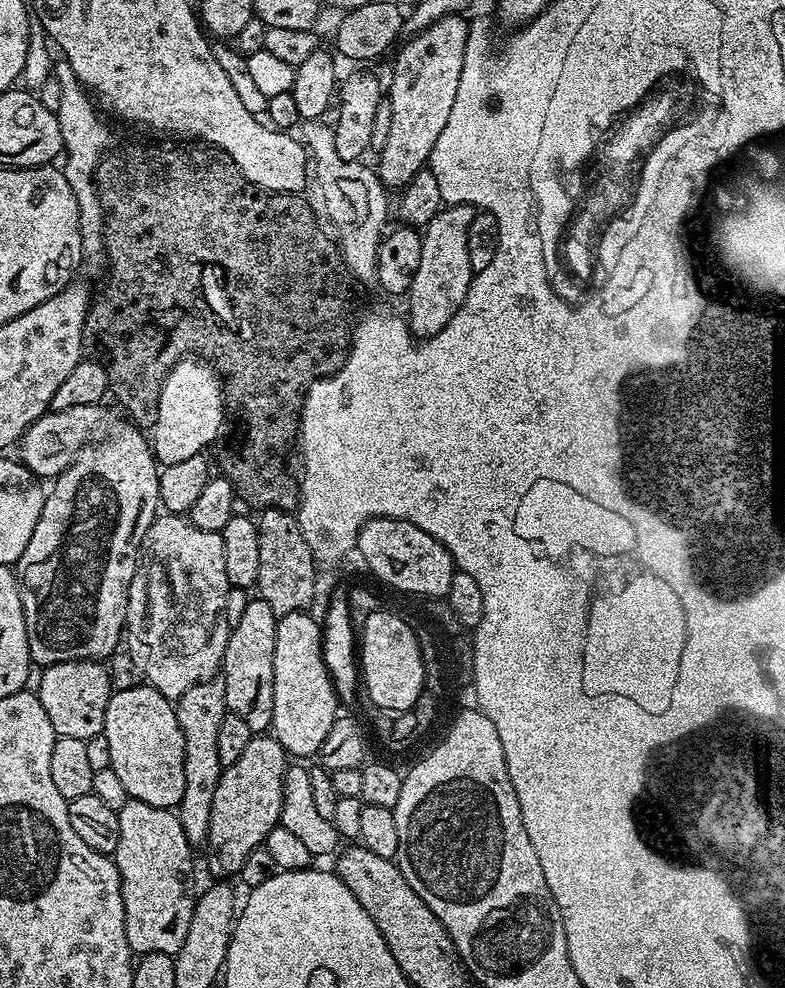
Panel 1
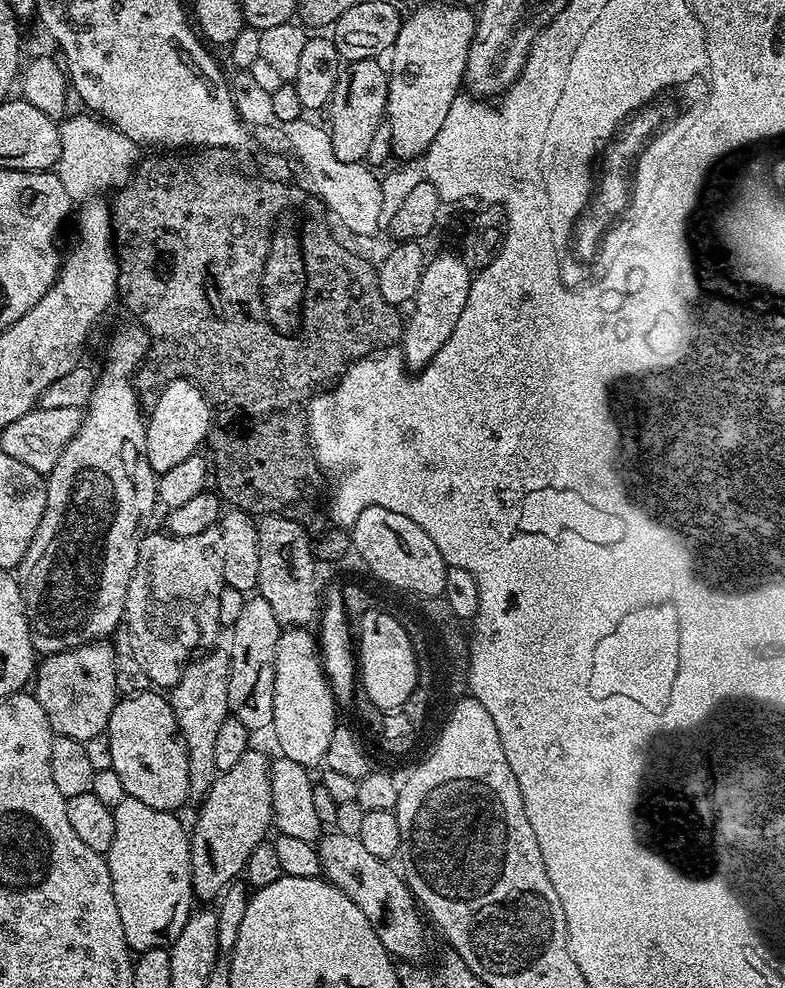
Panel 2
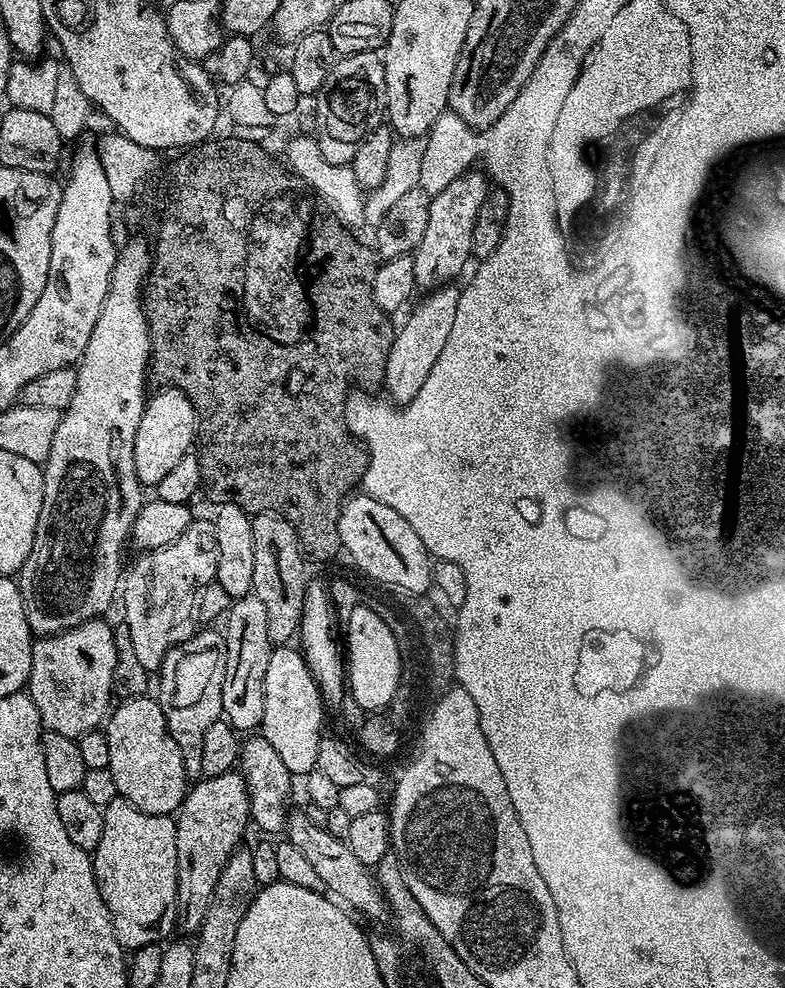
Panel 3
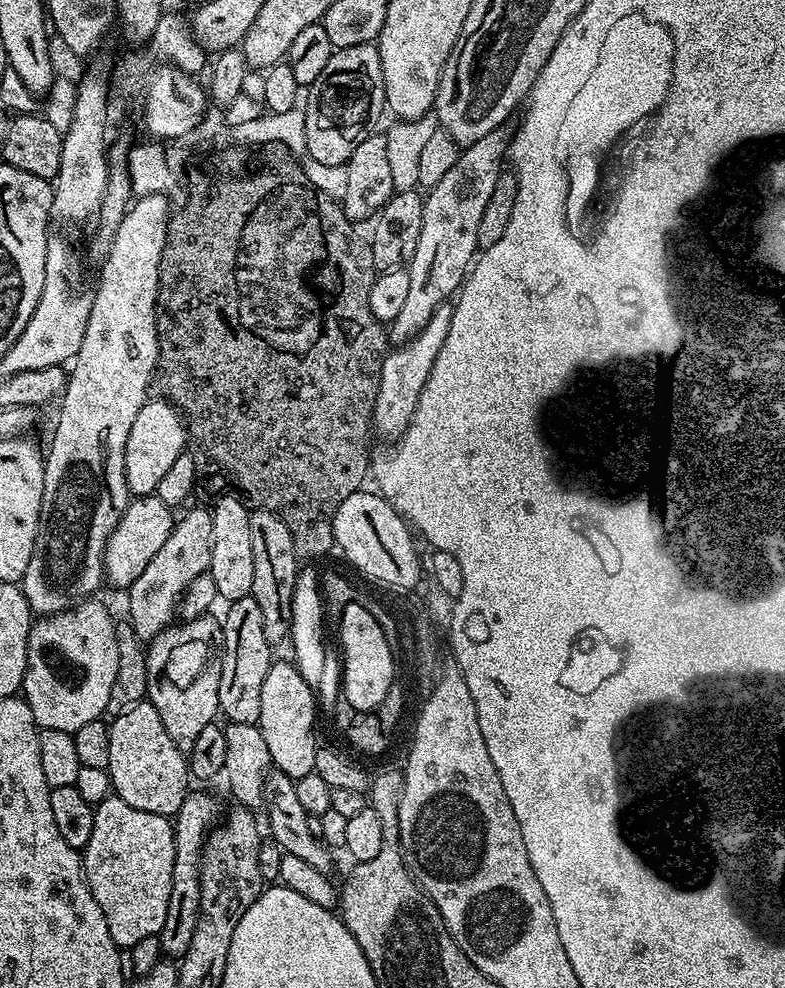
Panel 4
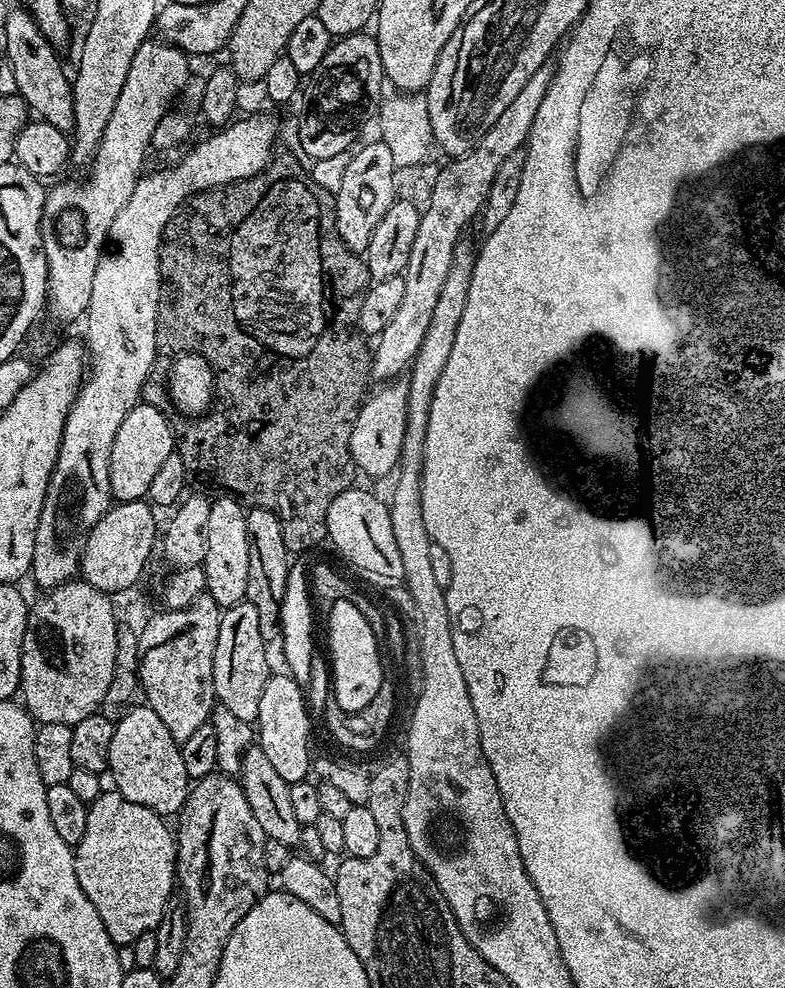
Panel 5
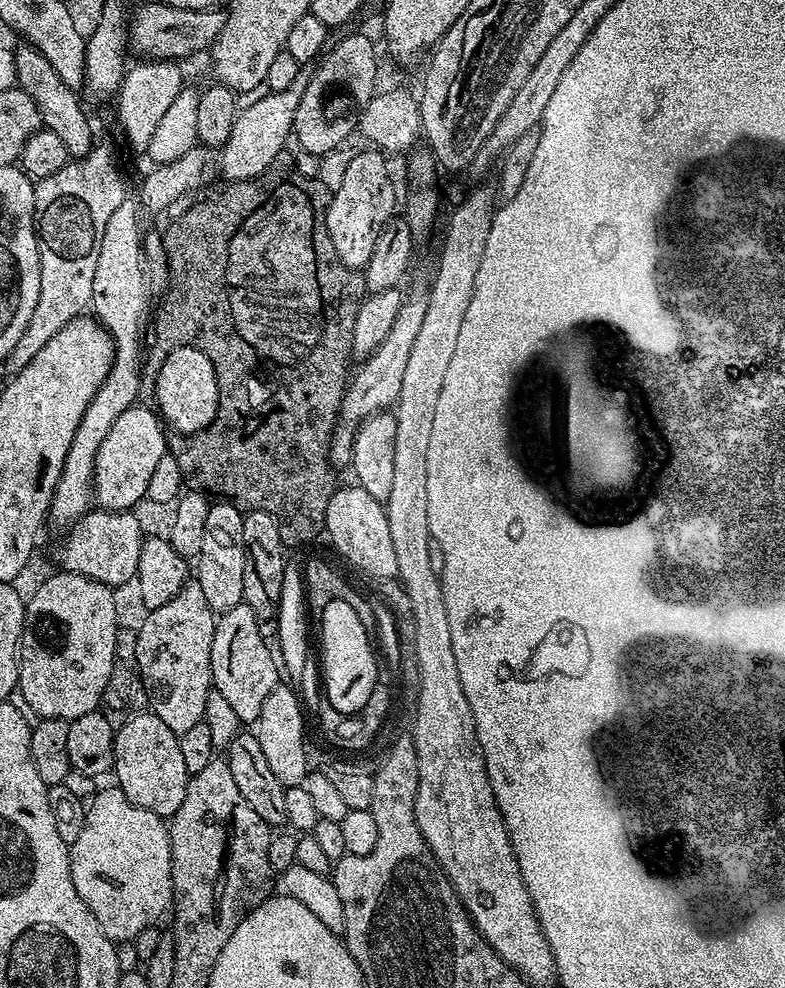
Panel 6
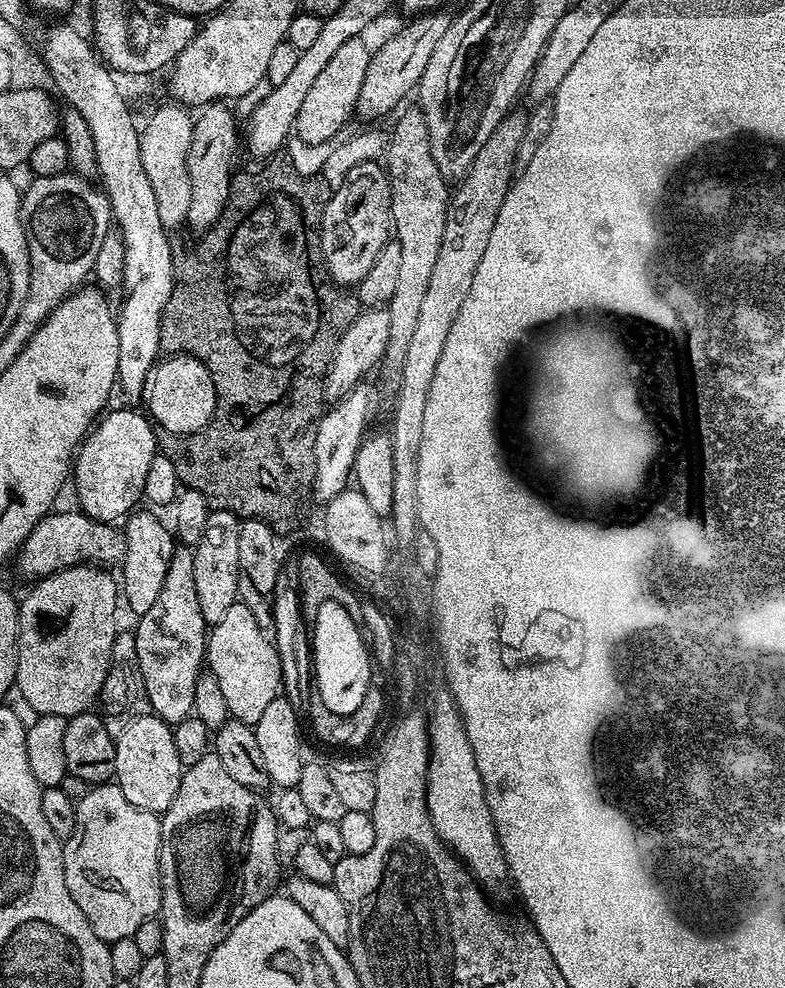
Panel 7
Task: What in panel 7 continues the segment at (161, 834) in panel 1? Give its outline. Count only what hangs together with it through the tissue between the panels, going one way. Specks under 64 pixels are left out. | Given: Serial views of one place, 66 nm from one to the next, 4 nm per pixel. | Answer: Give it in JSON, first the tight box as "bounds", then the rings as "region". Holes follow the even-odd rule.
{"bounds":[63,782,162,942],"region":[[[105,782],[89,787],[86,798],[76,801],[76,821],[74,822],[74,834],[63,841],[64,850],[64,873],[66,874],[66,890],[70,890],[70,898],[78,902],[78,910],[86,914],[86,922],[94,926],[94,934],[106,942],[113,942],[118,939],[130,939],[135,937],[138,926],[142,922],[153,919],[160,911],[160,899],[162,898],[162,886],[160,885],[160,816],[150,810],[138,810],[138,806],[126,802],[126,794],[115,782]]]}

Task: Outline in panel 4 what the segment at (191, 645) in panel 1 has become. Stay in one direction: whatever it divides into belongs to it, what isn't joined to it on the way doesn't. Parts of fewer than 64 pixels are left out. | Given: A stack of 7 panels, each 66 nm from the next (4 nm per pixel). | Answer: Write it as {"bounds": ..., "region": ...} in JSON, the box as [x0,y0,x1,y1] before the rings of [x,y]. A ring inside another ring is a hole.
{"bounds":[126,507,214,642],"region":[[[207,507],[192,508],[172,526],[170,538],[166,538],[162,550],[150,558],[146,570],[126,589],[128,596],[127,619],[131,620],[136,637],[150,642],[163,628],[173,623],[174,613],[191,583],[201,579],[210,566],[210,554],[214,546],[212,513]]]}

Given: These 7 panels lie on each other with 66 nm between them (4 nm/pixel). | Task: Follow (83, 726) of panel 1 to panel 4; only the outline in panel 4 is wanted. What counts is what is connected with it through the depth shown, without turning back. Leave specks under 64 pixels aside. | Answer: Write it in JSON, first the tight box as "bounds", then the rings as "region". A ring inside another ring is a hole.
{"bounds":[22,598,118,734],"region":[[[96,598],[81,600],[64,612],[39,617],[33,623],[28,635],[28,665],[22,685],[22,699],[30,706],[37,729],[49,728],[74,734],[86,726],[86,722],[101,719],[112,701],[114,678],[118,678],[116,620],[108,613],[107,606],[99,604]]]}

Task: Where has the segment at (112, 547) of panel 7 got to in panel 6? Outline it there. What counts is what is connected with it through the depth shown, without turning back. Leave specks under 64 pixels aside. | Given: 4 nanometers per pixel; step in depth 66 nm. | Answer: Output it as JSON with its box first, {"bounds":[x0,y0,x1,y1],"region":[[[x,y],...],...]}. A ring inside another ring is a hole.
{"bounds":[56,510,146,589],"region":[[[89,510],[87,514],[67,529],[64,541],[60,544],[56,556],[60,559],[59,567],[65,572],[73,572],[74,574],[82,574],[88,576],[92,580],[97,580],[108,585],[109,588],[119,589],[119,584],[131,585],[136,579],[136,571],[138,570],[138,554],[146,539],[146,532],[140,529],[140,520],[136,517],[135,511],[126,512],[110,512],[107,510]]]}

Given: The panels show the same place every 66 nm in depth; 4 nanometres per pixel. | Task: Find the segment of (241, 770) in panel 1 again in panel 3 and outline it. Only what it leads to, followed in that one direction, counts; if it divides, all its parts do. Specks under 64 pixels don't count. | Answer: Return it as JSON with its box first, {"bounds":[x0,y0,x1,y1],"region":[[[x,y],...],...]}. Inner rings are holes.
{"bounds":[174,770,251,938],"region":[[[236,770],[197,779],[184,793],[184,800],[174,816],[178,846],[175,931],[180,932],[181,937],[192,938],[199,933],[206,910],[210,910],[210,898],[218,882],[218,874],[222,874],[224,864],[241,847],[240,839],[250,828],[251,814],[248,784]]]}

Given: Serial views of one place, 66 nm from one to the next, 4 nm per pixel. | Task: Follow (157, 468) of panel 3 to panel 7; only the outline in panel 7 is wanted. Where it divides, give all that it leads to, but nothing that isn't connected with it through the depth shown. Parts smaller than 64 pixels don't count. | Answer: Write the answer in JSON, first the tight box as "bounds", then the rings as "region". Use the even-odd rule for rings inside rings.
{"bounds":[74,408,158,522],"region":[[[114,408],[84,437],[84,443],[74,457],[74,480],[76,476],[79,511],[97,522],[123,521],[139,505],[136,503],[141,503],[146,486],[146,473],[150,470],[150,462],[154,462],[158,454],[158,435],[156,436],[157,429],[153,421],[143,411],[140,413],[132,408]]]}

